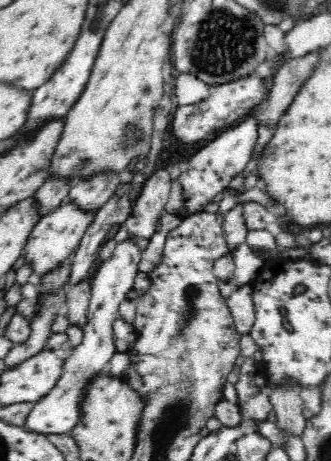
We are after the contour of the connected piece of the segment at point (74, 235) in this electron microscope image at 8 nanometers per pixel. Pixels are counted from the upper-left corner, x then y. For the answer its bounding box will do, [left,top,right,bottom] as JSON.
[23,199,98,279]

